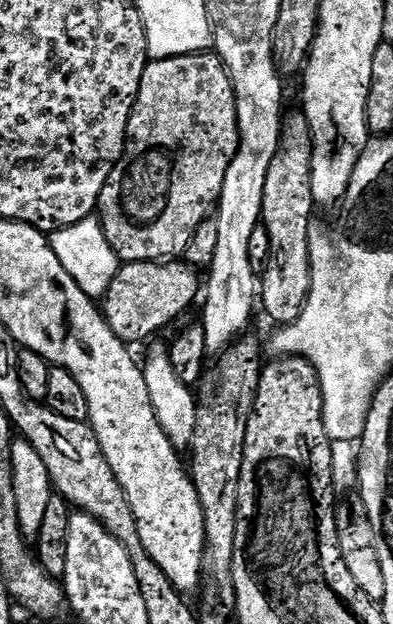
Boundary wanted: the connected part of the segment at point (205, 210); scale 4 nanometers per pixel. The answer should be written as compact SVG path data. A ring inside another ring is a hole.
M195 54L192 56L173 56L167 60L151 59L147 63L138 97L128 122L126 131L126 149L122 151L122 158L112 170L108 182L98 199L97 211L100 213L102 229L112 246L116 250L119 261L135 264L136 262L170 262L181 257L186 251L188 242L192 242L192 234L205 220L211 219L212 213L218 207L218 199L224 190L224 174L228 174L228 166L238 149L238 117L234 115L234 88L230 85L229 75L220 63L217 55Z

